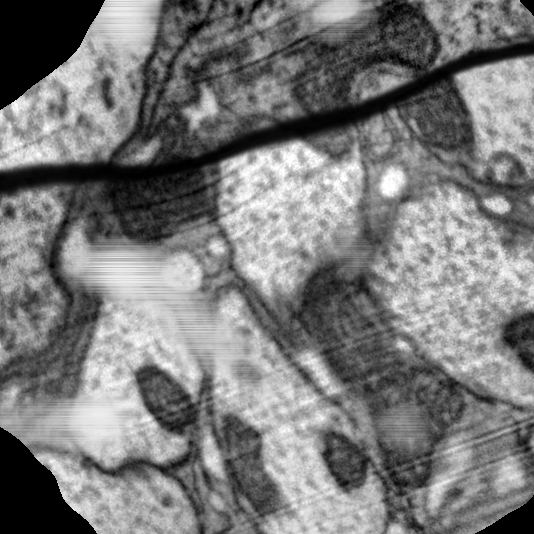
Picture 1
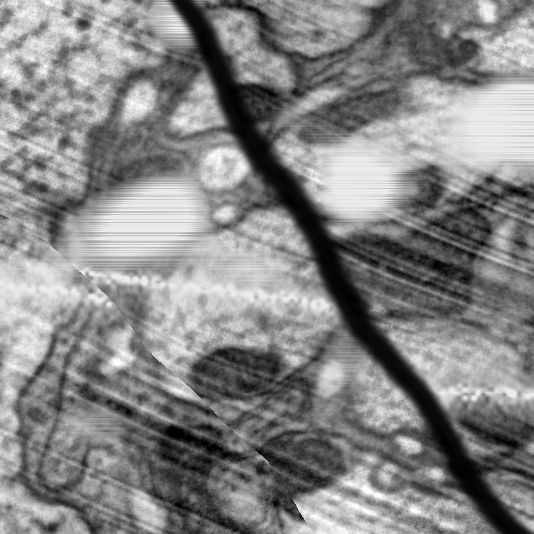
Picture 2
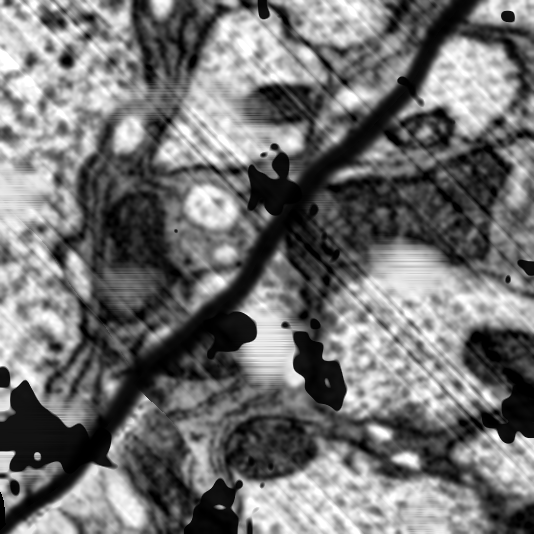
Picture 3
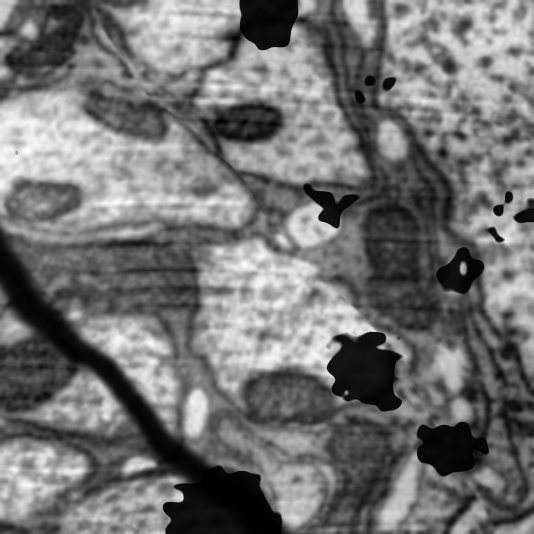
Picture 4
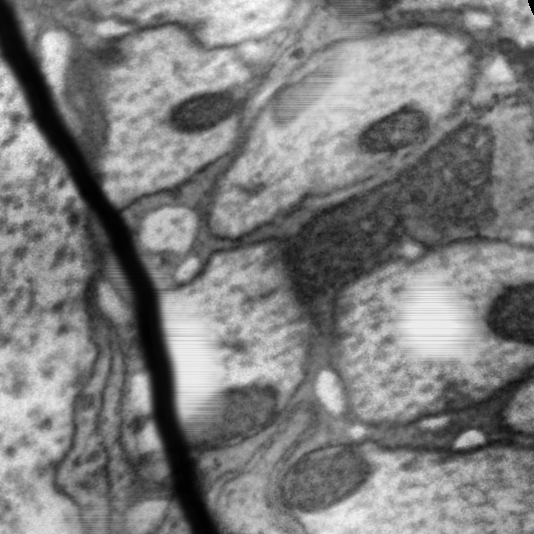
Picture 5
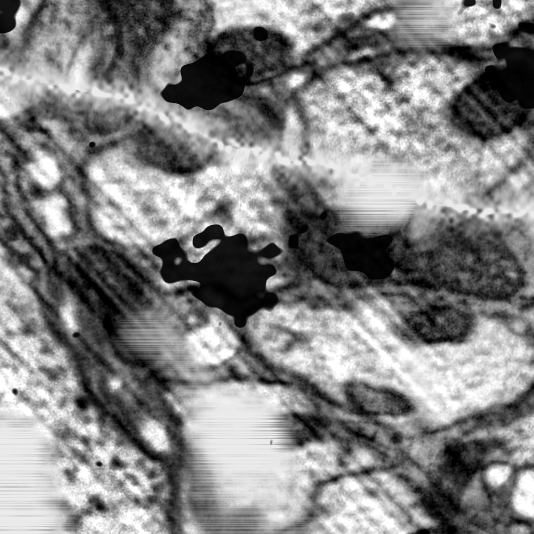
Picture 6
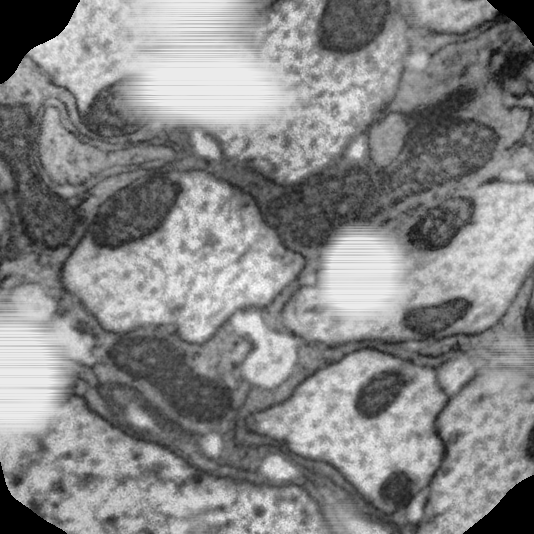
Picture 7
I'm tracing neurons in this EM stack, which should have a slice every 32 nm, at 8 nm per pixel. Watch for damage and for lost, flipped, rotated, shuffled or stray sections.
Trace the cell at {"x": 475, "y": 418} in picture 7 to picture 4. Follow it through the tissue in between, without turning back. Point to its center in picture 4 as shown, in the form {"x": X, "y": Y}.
{"x": 182, "y": 8}

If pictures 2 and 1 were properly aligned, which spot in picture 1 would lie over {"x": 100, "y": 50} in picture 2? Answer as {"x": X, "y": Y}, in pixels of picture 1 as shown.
{"x": 10, "y": 263}

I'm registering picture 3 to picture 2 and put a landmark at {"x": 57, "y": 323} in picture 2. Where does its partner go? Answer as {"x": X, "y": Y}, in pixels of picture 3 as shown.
{"x": 51, "y": 373}

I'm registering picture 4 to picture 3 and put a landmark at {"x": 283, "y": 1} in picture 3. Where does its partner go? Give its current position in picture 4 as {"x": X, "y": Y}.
{"x": 230, "y": 20}

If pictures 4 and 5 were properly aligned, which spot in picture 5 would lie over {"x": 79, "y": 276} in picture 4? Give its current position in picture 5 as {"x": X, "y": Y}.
{"x": 394, "y": 215}

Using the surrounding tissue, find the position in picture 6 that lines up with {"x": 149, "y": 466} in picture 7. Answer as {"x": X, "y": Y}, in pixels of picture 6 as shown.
{"x": 49, "y": 367}

